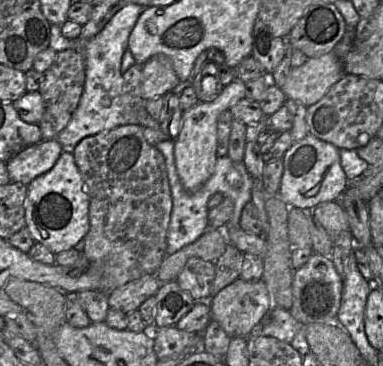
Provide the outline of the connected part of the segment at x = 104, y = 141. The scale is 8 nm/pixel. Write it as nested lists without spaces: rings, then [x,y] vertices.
[[[125,124],[83,138],[73,155],[89,195],[90,228],[81,252],[93,266],[101,267],[101,290],[109,294],[115,288],[144,275],[156,275],[167,255],[167,232],[172,211],[172,195],[163,154],[148,143],[143,126]]]

